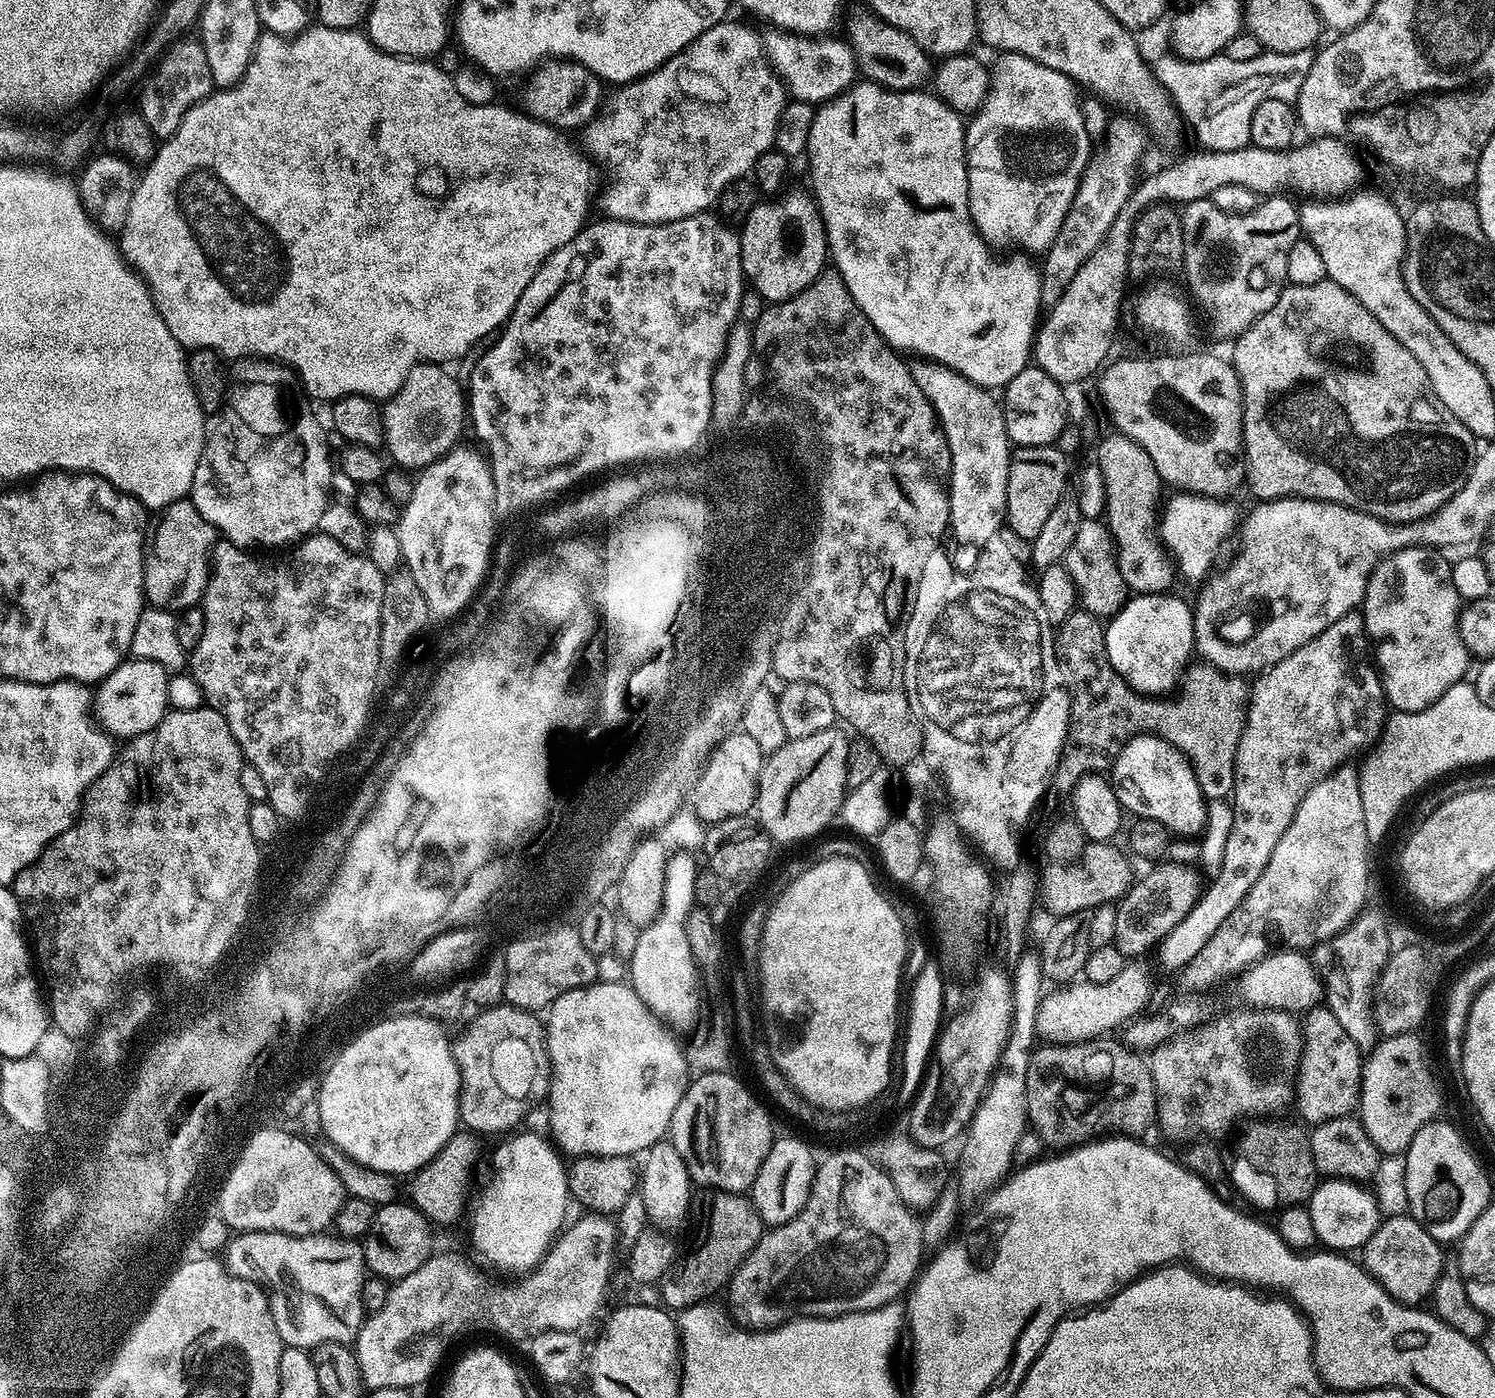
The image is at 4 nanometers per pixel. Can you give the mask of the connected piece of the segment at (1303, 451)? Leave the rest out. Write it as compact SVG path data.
M1326 279L1314 286L1285 287L1278 302L1274 302L1274 306L1270 306L1270 310L1259 316L1241 336L1235 337L1232 346L1230 363L1236 369L1244 395L1242 456L1246 461L1246 488L1257 496L1257 501L1302 496L1306 500L1325 500L1331 504L1356 508L1385 520L1387 524L1410 524L1433 516L1468 481L1472 462L1478 455L1476 437L1466 430L1466 426L1462 426L1462 422L1458 422L1458 418L1454 418L1454 414L1450 414L1450 410L1446 410L1446 406L1442 406L1418 358L1414 358L1414 354L1410 354L1410 350L1406 350L1406 346L1402 346L1402 342L1398 342L1398 338L1394 338L1394 334L1390 334L1390 330L1386 330L1386 326L1382 326L1382 322L1378 322L1378 318L1374 318L1374 314L1370 314L1362 302L1358 302L1358 298L1354 298L1354 294L1342 290L1342 286L1333 280Z

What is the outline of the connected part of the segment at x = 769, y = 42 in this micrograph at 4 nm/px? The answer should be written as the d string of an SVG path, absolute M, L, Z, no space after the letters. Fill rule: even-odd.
M768 30L768 33L763 33L762 43L764 46L764 55L768 57L772 71L780 77L781 84L784 85L787 95L793 101L819 106L824 101L833 100L840 93L847 92L857 79L858 69L856 67L856 57L853 56L852 49L848 47L843 39L824 39L828 38L801 36L797 33L785 32L783 30Z

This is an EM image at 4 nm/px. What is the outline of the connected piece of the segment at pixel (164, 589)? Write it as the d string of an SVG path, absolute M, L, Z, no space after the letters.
M185 498L168 504L159 513L160 521L150 532L144 558L144 599L151 607L165 608L168 612L181 613L185 608L197 607L204 599L208 585L210 557L218 533L202 514Z

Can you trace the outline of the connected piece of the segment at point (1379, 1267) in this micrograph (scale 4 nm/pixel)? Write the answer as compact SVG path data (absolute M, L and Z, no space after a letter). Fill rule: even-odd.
M1411 1214L1403 1215L1392 1216L1389 1220L1388 1217L1381 1219L1380 1225L1374 1230L1374 1234L1370 1234L1370 1238L1364 1243L1362 1266L1384 1287L1386 1294L1394 1297L1397 1304L1420 1306L1432 1295L1434 1286L1440 1277L1440 1272L1444 1269L1446 1253L1440 1249L1443 1248L1441 1241L1435 1240Z

